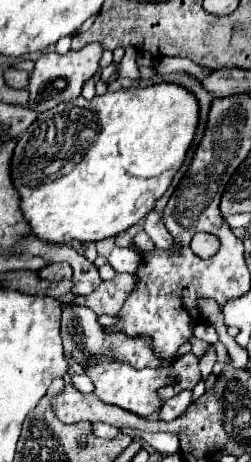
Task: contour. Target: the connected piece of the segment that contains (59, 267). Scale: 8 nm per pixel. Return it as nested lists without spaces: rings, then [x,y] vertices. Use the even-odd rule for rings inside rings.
[[[49,264],[43,270],[39,270],[39,278],[47,282],[59,282],[59,280],[69,280],[73,274],[69,264]]]

